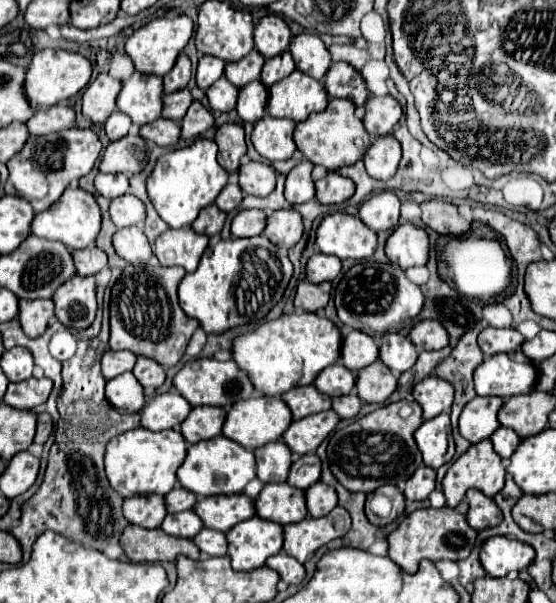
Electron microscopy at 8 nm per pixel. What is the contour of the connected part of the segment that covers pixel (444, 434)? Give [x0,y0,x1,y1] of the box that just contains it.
[414,413,454,469]

